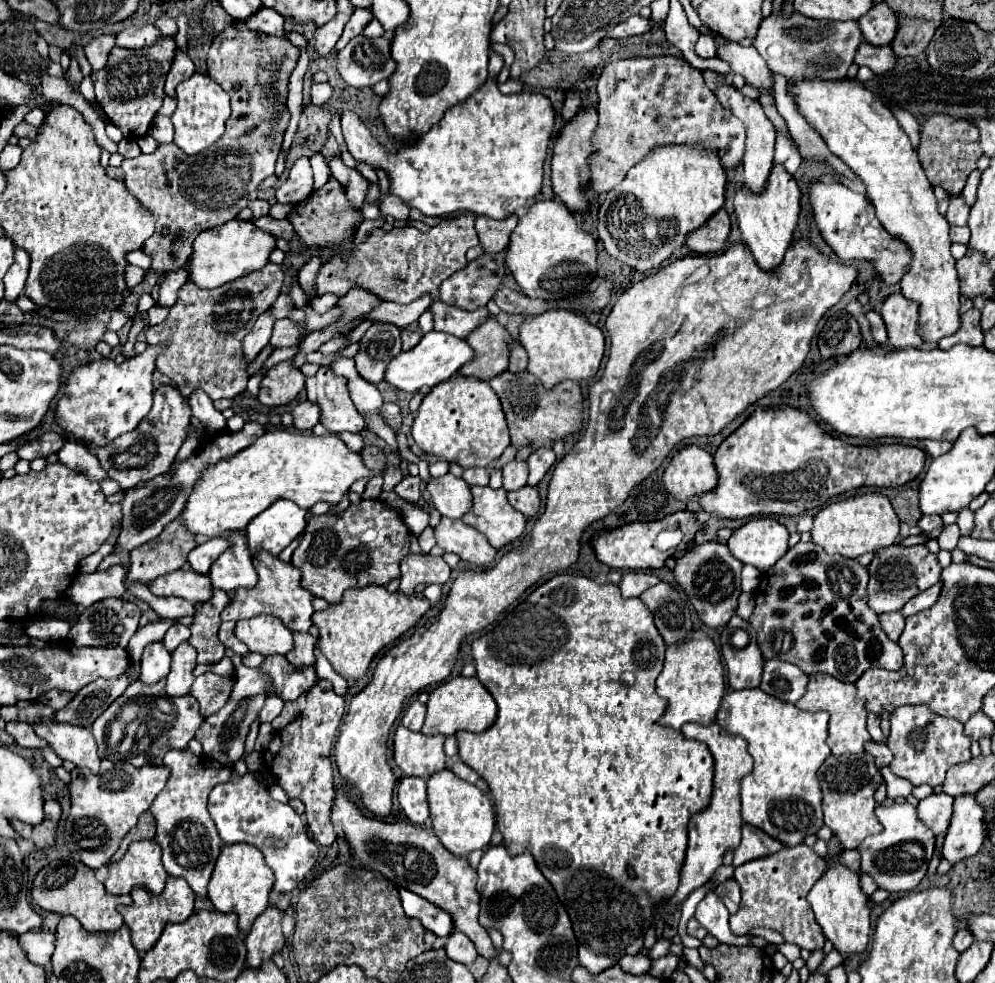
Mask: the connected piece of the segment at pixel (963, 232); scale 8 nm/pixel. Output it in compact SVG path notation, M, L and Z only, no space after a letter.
M950 227L950 241L952 243L964 243L970 241L970 229L968 227Z

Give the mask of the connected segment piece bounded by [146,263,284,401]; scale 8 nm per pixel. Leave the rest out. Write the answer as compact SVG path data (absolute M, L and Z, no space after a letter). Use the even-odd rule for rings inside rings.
M266 263L260 271L216 289L200 289L192 281L186 281L178 291L178 299L170 307L168 317L146 329L148 345L166 345L156 359L156 369L176 383L184 399L196 389L202 389L212 401L224 397L232 399L244 393L248 373L244 363L240 363L240 343L260 313L274 305L282 281L282 267L274 263Z

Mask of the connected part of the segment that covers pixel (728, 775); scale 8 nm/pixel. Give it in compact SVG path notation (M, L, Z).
M714 721L710 725L700 725L700 723L684 723L682 725L682 735L688 739L696 739L708 745L708 749L714 755L714 793L710 799L710 807L692 815L688 823L688 833L690 833L690 843L688 843L688 853L686 861L682 867L682 879L676 895L668 901L664 901L658 907L658 915L664 917L672 913L694 889L702 887L712 873L722 865L724 853L734 851L740 845L740 829L742 829L742 815L740 815L740 783L742 779L752 771L754 759L746 751L748 743L740 735L730 735L726 729L720 729L720 725Z

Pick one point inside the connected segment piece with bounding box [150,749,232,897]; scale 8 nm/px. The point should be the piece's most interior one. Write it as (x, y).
(190, 844)

